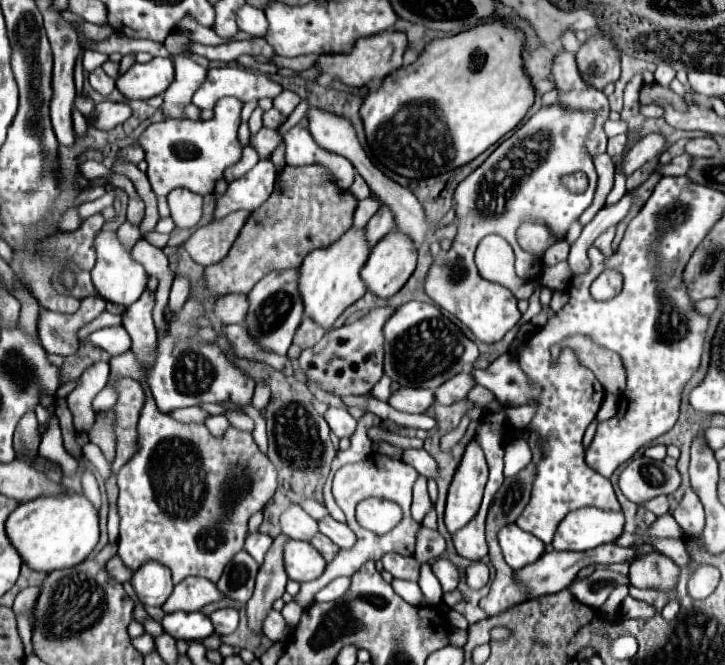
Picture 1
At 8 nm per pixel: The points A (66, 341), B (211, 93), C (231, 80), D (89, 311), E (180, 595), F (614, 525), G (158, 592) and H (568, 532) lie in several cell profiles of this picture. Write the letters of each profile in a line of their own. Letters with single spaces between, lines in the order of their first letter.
A D
B C
E
F H
G

